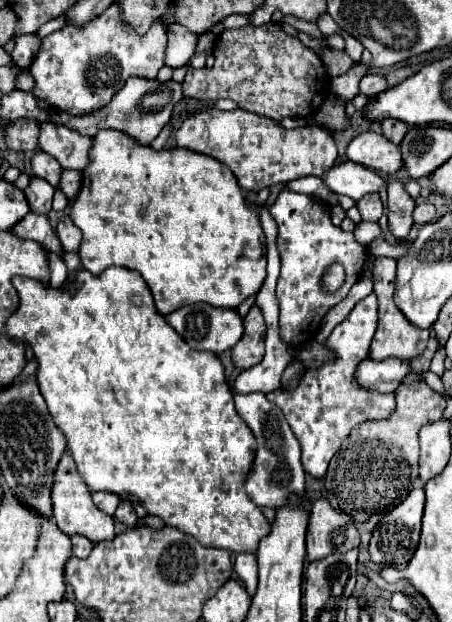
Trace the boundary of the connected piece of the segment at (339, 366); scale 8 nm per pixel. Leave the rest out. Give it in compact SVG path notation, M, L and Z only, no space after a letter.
M370 294L360 300L354 310L326 338L324 346L334 354L332 360L322 364L320 368L306 370L296 388L266 394L266 398L284 412L288 424L292 426L302 446L302 466L314 478L324 478L332 456L340 450L342 442L346 440L352 428L366 420L380 420L384 416L390 416L396 408L394 394L370 392L362 388L356 380L356 368L362 360L368 358L376 326L378 302L376 294Z

